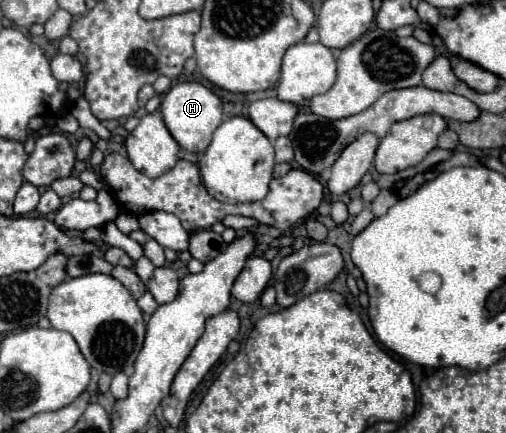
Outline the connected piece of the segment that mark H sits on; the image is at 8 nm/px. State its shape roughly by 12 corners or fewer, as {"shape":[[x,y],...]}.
{"shape":[[176,83],[160,111],[176,143],[204,151],[222,121],[220,97]]}

